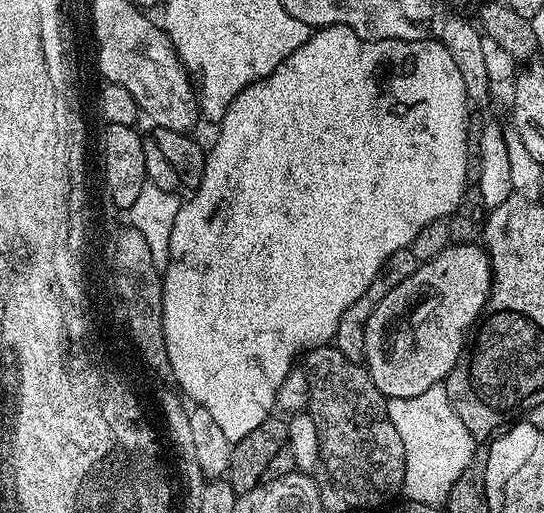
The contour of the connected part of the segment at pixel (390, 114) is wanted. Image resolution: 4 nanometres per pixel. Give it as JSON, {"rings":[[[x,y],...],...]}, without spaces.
{"rings":[[[327,25],[310,32],[307,43],[299,47],[299,51],[291,51],[287,59],[283,59],[267,76],[261,80],[251,83],[239,96],[227,107],[223,119],[216,126],[217,138],[213,141],[213,150],[208,150],[205,159],[205,170],[203,179],[199,187],[192,194],[190,201],[186,200],[181,206],[181,210],[175,215],[175,227],[171,227],[171,243],[169,244],[169,265],[163,271],[163,280],[160,282],[159,291],[163,295],[163,331],[165,332],[165,342],[167,343],[167,355],[173,368],[173,380],[179,386],[180,392],[193,405],[202,405],[207,411],[211,411],[211,416],[215,418],[215,423],[219,423],[219,428],[227,439],[236,442],[243,439],[243,435],[251,435],[259,423],[263,423],[274,412],[277,403],[277,388],[283,383],[283,379],[294,368],[299,355],[317,346],[332,342],[335,331],[339,327],[339,319],[343,319],[343,311],[359,299],[371,287],[375,280],[375,275],[387,263],[391,255],[400,249],[408,249],[415,235],[427,227],[427,223],[444,221],[450,213],[455,211],[455,207],[466,196],[467,186],[467,123],[471,110],[471,102],[467,91],[463,87],[463,75],[459,67],[455,67],[455,59],[451,59],[451,51],[447,51],[440,41],[426,39],[424,41],[365,41],[345,25]]]}

